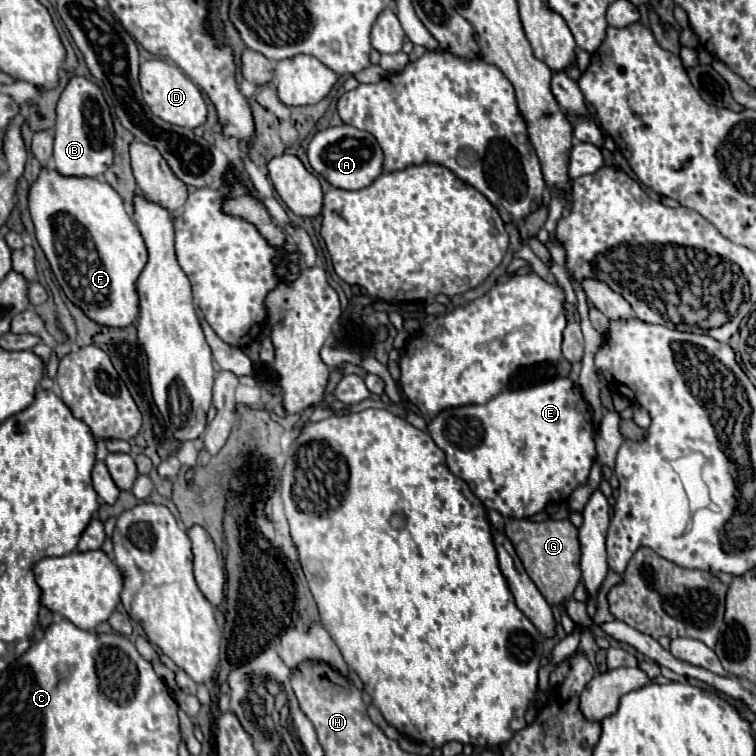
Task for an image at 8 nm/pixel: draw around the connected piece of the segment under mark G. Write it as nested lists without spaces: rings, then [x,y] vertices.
[[[508,519],[506,537],[512,541],[518,557],[524,563],[528,577],[534,581],[538,591],[550,605],[560,605],[562,601],[570,599],[574,587],[578,585],[582,571],[580,571],[580,541],[578,529],[568,521],[528,521],[528,519]]]

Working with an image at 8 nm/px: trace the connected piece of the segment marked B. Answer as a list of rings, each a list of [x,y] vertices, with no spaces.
[[[84,77],[70,79],[58,101],[56,139],[54,139],[54,169],[64,177],[100,177],[112,165],[114,125],[110,105],[100,87]]]

